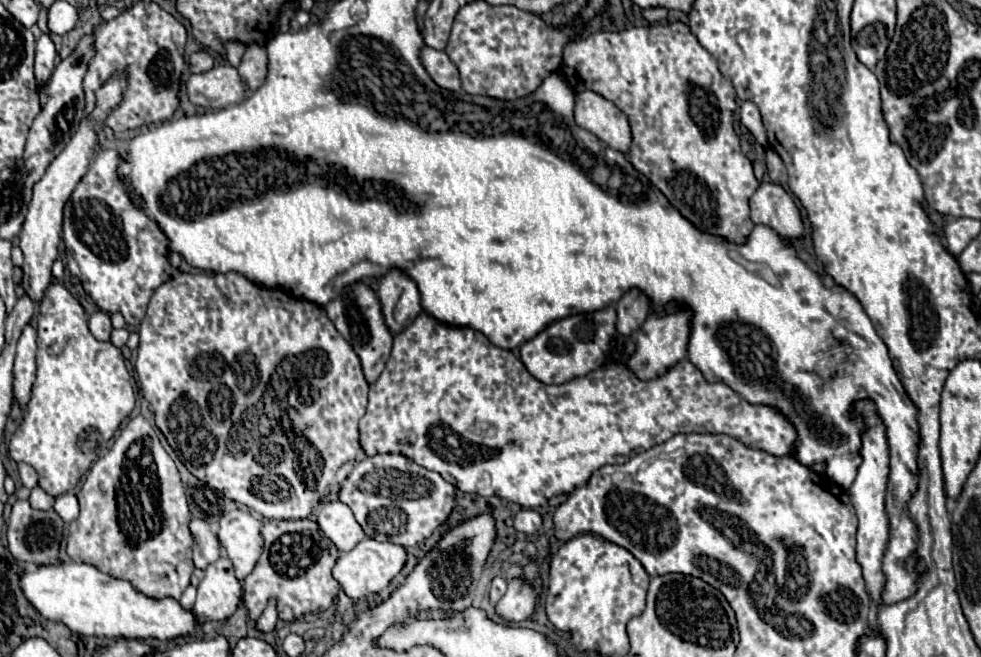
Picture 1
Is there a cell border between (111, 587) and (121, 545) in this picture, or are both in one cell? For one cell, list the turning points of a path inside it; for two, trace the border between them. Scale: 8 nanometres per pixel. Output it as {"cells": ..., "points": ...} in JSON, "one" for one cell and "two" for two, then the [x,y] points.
{"cells":"two","points":[[70,561],[90,564],[95,566],[97,570],[113,576],[113,578],[129,581],[145,596],[158,599],[166,597],[179,599]]}

